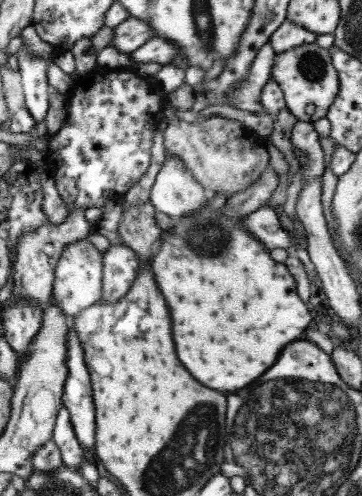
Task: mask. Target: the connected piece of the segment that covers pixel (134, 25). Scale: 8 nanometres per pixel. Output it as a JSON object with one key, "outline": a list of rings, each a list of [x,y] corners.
{"outline":[[[131,16],[118,28],[113,29],[114,38],[110,44],[118,46],[118,49],[125,54],[132,54],[156,36],[156,31],[146,21],[134,18]]]}

